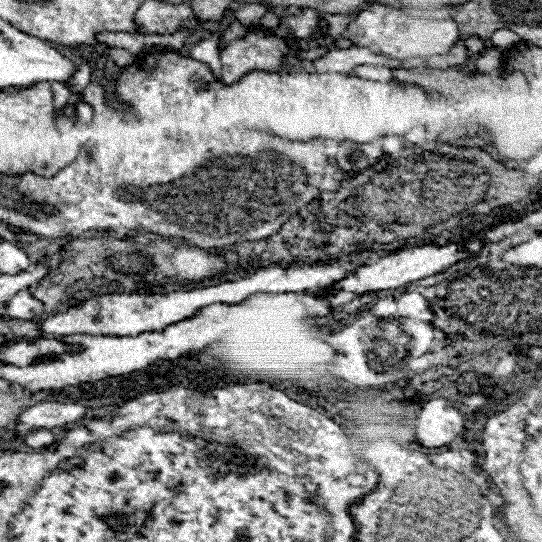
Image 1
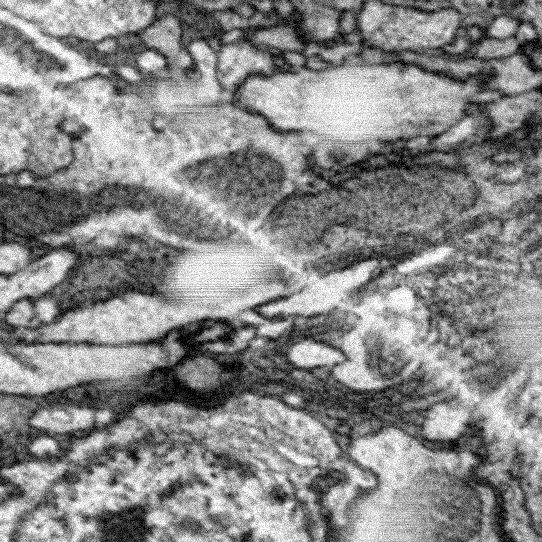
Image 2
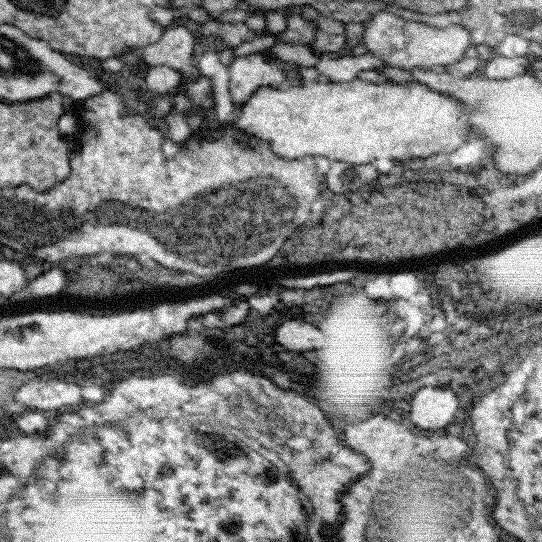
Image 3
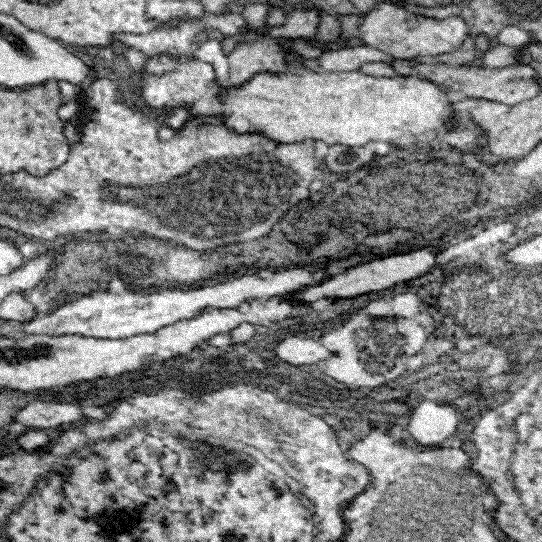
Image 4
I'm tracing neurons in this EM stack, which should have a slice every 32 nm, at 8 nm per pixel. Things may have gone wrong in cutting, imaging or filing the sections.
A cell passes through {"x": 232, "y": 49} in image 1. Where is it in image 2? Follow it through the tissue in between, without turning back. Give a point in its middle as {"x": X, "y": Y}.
{"x": 237, "y": 62}

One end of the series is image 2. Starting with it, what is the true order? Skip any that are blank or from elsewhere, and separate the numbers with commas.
2, 3, 4, 1

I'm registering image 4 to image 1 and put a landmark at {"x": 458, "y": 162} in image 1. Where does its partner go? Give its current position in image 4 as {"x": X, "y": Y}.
{"x": 450, "y": 163}

